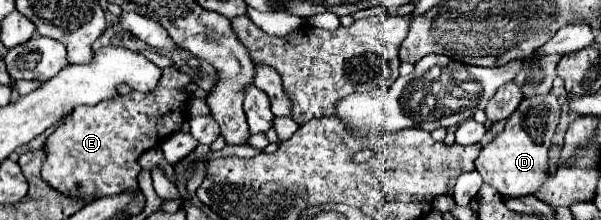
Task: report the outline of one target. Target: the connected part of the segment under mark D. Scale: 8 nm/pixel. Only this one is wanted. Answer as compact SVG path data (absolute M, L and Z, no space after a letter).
M551 92L523 98L521 106L507 118L505 130L497 134L487 146L481 148L475 168L483 176L483 180L505 196L519 198L533 194L547 172L547 160L549 160L547 150L557 130L559 114L561 114L559 98L553 96Z

